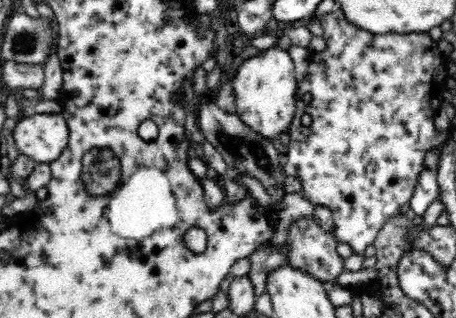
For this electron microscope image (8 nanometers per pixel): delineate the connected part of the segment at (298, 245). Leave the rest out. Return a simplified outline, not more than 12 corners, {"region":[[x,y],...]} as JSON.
{"region":[[287,227],[284,263],[324,285],[343,273],[329,227]]}

